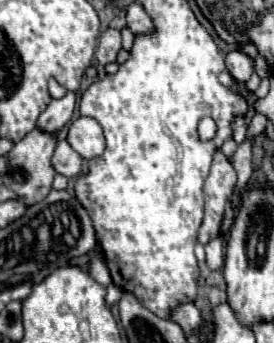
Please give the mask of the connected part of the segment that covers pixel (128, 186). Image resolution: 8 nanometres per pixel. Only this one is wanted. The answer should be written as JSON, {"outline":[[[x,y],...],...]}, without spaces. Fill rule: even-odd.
{"outline":[[[138,38],[130,50],[130,58],[120,64],[120,70],[94,82],[80,100],[82,116],[92,116],[100,122],[106,136],[106,150],[102,156],[88,162],[88,174],[78,176],[76,198],[94,222],[112,282],[138,296],[142,304],[160,318],[168,318],[172,306],[184,300],[196,300],[198,264],[194,246],[204,214],[202,188],[214,152],[232,136],[232,118],[248,112],[246,98],[232,94],[220,84],[218,74],[222,70],[224,62],[218,62],[218,66],[210,66],[210,62],[182,66],[182,62],[170,62],[170,58],[146,58],[146,54],[142,54],[142,38]],[[204,116],[214,118],[218,126],[218,144],[216,140],[202,142],[198,138],[196,126]]]}

